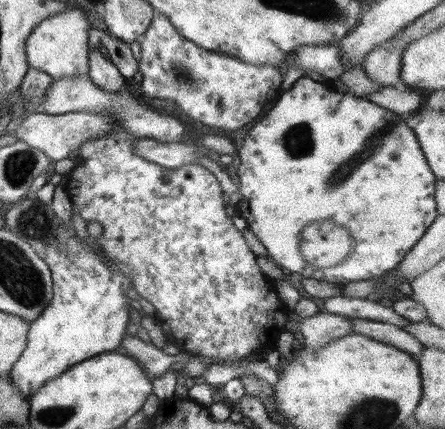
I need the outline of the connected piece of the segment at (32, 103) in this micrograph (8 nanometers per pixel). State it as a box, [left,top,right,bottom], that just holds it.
[19,68,54,114]

